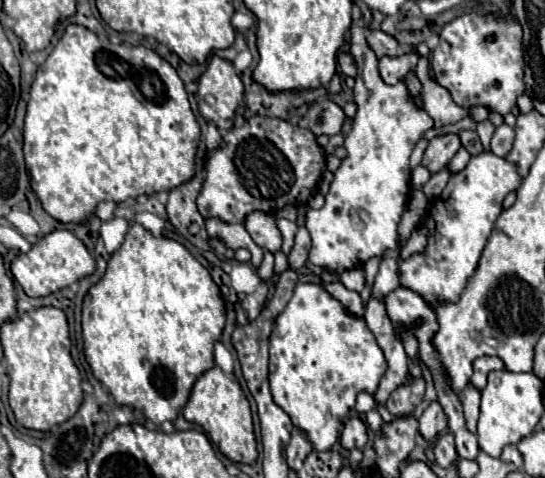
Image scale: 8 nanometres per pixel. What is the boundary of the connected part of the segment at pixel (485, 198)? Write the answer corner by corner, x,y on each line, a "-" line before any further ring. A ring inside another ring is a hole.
493,153
473,155
467,167
451,175
441,197
435,199
427,213
427,245
423,251
399,261
399,283
415,291
437,307
441,303
457,303
467,279
473,275
481,251
501,215
503,199
507,193
521,185
521,177
513,163

